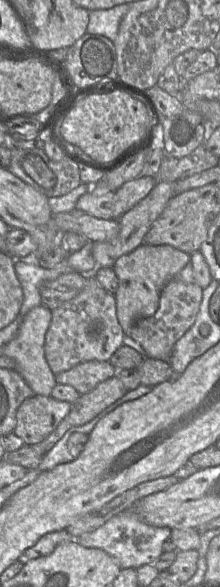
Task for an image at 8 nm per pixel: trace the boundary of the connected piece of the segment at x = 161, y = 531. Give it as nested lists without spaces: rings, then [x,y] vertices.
[[[123,511],[96,530],[83,534],[77,541],[84,547],[106,551],[122,569],[136,569],[145,564],[152,564],[163,553],[162,544],[170,538],[171,532],[168,527],[147,524],[134,511]]]

